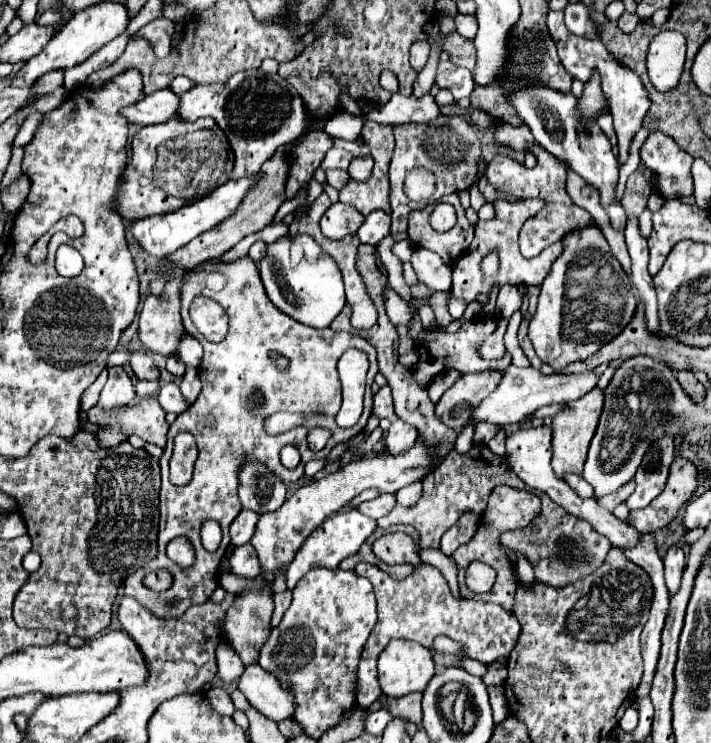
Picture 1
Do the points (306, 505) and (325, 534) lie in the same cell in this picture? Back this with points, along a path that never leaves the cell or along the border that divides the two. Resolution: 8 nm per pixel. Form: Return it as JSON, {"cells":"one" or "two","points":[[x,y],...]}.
{"cells":"two","points":[[286,569],[292,562],[293,556],[296,556],[296,553],[300,550],[301,544],[308,538],[308,535],[311,535],[333,514],[348,508]]}

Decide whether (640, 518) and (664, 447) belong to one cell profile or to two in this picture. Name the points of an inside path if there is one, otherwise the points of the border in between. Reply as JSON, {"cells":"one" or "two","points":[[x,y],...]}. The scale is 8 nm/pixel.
{"cells":"two","points":[[630,510],[647,507],[664,491],[669,477],[669,470],[676,453]]}

